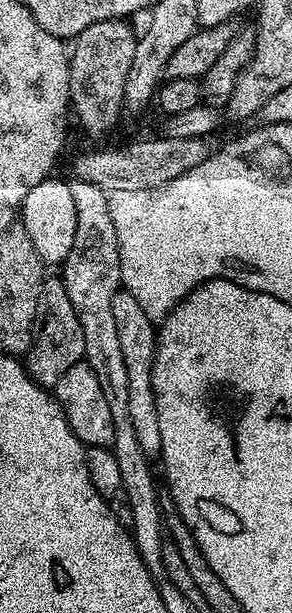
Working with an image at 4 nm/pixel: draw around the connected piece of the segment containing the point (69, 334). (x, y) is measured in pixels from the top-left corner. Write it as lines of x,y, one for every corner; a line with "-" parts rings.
45,277
42,291
42,317
32,339
32,347
26,355
26,369
29,378
39,386
54,388
69,368
84,361
86,340
82,337
82,324
78,324
78,312
66,296
66,288
59,277

